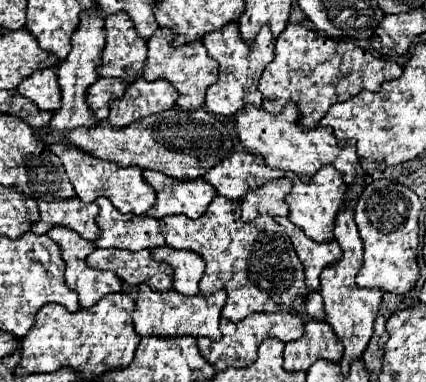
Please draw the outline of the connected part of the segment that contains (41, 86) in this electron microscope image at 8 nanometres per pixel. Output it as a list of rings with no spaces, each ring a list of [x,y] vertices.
[[[40,69],[18,85],[18,93],[46,111],[60,109],[60,85],[54,69]]]

